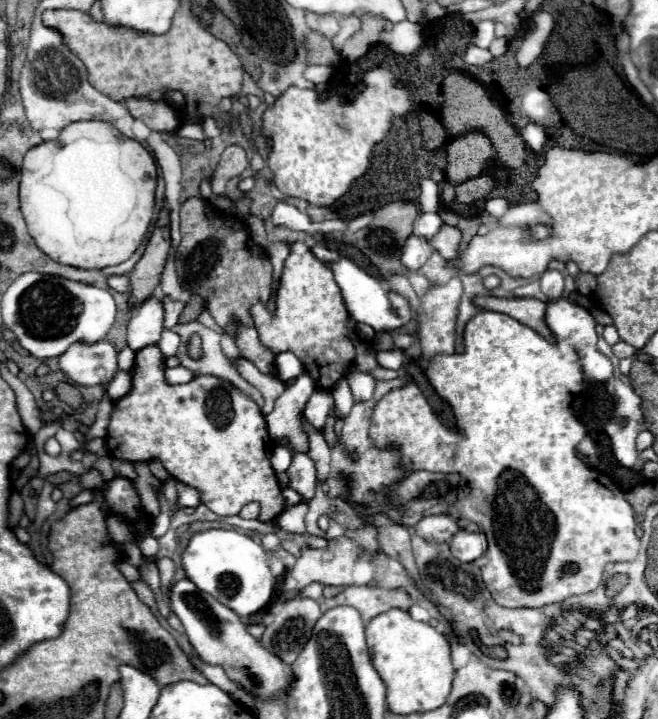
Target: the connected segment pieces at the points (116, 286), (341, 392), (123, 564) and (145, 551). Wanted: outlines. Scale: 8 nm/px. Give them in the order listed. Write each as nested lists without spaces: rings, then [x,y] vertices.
[[[114,275],[114,277],[108,277],[108,285],[114,289],[114,291],[120,291],[120,293],[126,293],[130,289],[130,279],[126,275]]]
[[[342,379],[342,381],[336,383],[336,387],[332,389],[332,396],[334,399],[334,415],[340,417],[340,419],[346,419],[346,415],[352,409],[352,403],[354,403],[346,379]]]
[[[118,559],[118,569],[128,581],[138,581],[140,579],[140,571],[134,565],[130,565],[126,559]]]
[[[150,535],[150,537],[144,537],[140,541],[140,551],[144,557],[150,557],[150,555],[158,555],[158,541]]]

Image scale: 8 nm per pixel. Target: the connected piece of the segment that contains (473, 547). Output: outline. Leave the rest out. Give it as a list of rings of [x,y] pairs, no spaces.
[[[468,531],[456,533],[450,543],[452,555],[462,563],[472,563],[480,559],[486,553],[486,547],[488,543],[486,543],[484,533],[468,533]]]

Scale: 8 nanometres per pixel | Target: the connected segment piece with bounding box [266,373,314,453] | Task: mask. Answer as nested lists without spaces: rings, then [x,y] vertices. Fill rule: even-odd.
[[[300,375],[294,383],[286,387],[286,391],[276,399],[274,411],[266,415],[266,427],[272,439],[286,437],[290,451],[308,451],[308,437],[302,429],[300,417],[306,407],[306,401],[314,393],[314,381],[310,375]]]

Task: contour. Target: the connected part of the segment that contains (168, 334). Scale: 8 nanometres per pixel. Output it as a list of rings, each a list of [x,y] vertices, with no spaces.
[[[164,331],[162,333],[162,339],[158,341],[158,349],[162,351],[162,357],[164,359],[172,357],[176,353],[178,345],[180,345],[180,337],[176,333],[172,333],[172,331]]]

